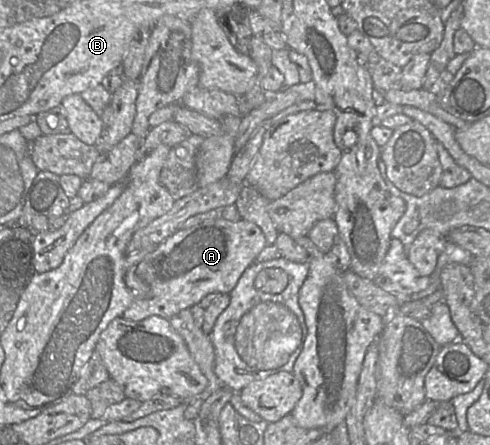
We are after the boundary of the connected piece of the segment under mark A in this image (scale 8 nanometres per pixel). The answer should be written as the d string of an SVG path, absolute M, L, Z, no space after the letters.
M224 219L205 221L189 229L177 230L137 265L127 269L125 284L138 296L121 317L141 321L157 315L169 320L180 311L198 304L210 293L229 294L265 244L262 230L243 219L236 222Z

